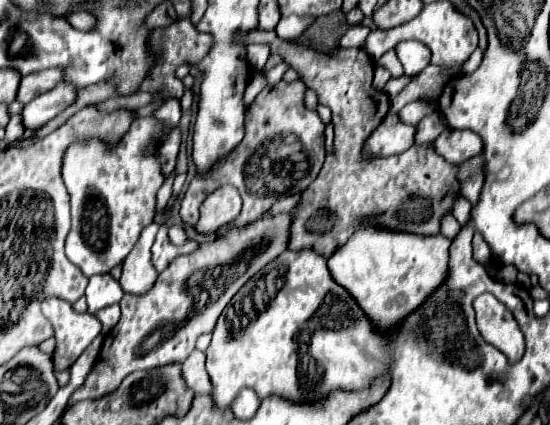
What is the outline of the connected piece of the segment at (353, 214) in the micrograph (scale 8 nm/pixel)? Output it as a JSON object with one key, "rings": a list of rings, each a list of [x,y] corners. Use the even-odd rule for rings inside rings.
{"rings":[[[282,41],[278,47],[278,55],[300,75],[308,89],[316,91],[318,101],[332,109],[334,121],[334,155],[326,157],[316,181],[308,185],[302,193],[298,207],[294,209],[294,223],[290,229],[290,249],[314,249],[316,253],[330,257],[336,247],[340,247],[352,235],[354,227],[362,221],[378,221],[380,225],[388,225],[390,229],[420,233],[420,235],[436,235],[440,229],[440,217],[452,209],[452,201],[460,189],[456,181],[456,165],[450,165],[444,157],[436,155],[430,145],[416,145],[410,151],[394,157],[376,157],[376,159],[362,159],[360,149],[366,137],[378,127],[378,123],[386,117],[390,109],[390,97],[384,91],[374,89],[374,61],[364,53],[364,49],[344,49],[336,47],[332,53],[320,53],[306,45]]]}

